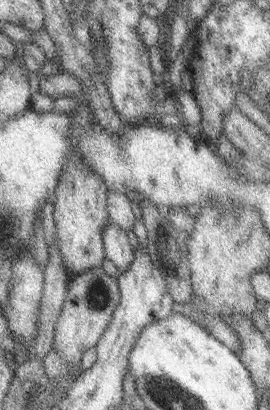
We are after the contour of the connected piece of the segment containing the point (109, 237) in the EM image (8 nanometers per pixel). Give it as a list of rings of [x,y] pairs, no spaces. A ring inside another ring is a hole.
[[[109,220],[103,229],[102,241],[107,260],[113,262],[119,274],[125,272],[131,266],[135,255],[126,231]]]

